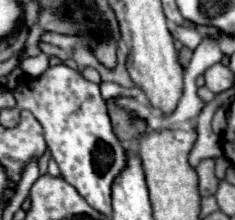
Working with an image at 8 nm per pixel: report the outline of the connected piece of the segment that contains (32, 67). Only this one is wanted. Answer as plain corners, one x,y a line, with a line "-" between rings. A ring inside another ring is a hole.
40,52
38,56
28,56
20,62
20,68
24,74
28,76
40,76
40,72
44,72
48,68
48,62
50,62
50,56

